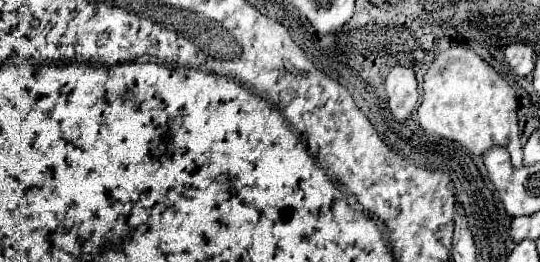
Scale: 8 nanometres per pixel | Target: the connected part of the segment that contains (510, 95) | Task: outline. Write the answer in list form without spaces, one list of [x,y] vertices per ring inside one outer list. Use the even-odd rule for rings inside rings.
[[[462,45],[440,51],[424,75],[422,89],[424,95],[418,107],[418,121],[428,135],[458,141],[474,155],[484,155],[490,147],[504,145],[512,155],[514,167],[522,165],[516,91],[480,55]]]

